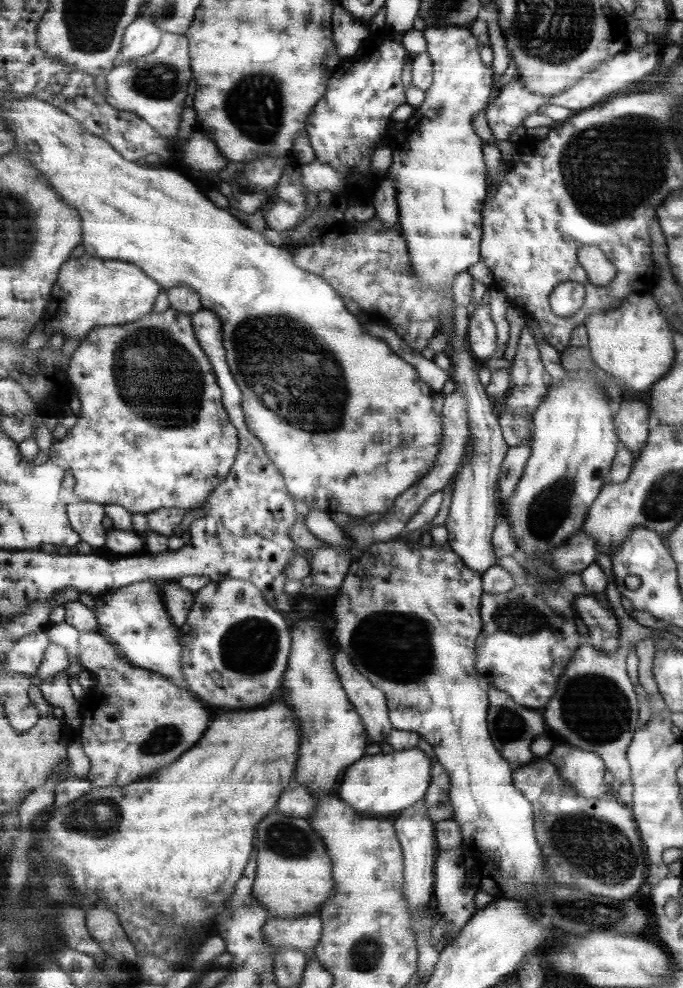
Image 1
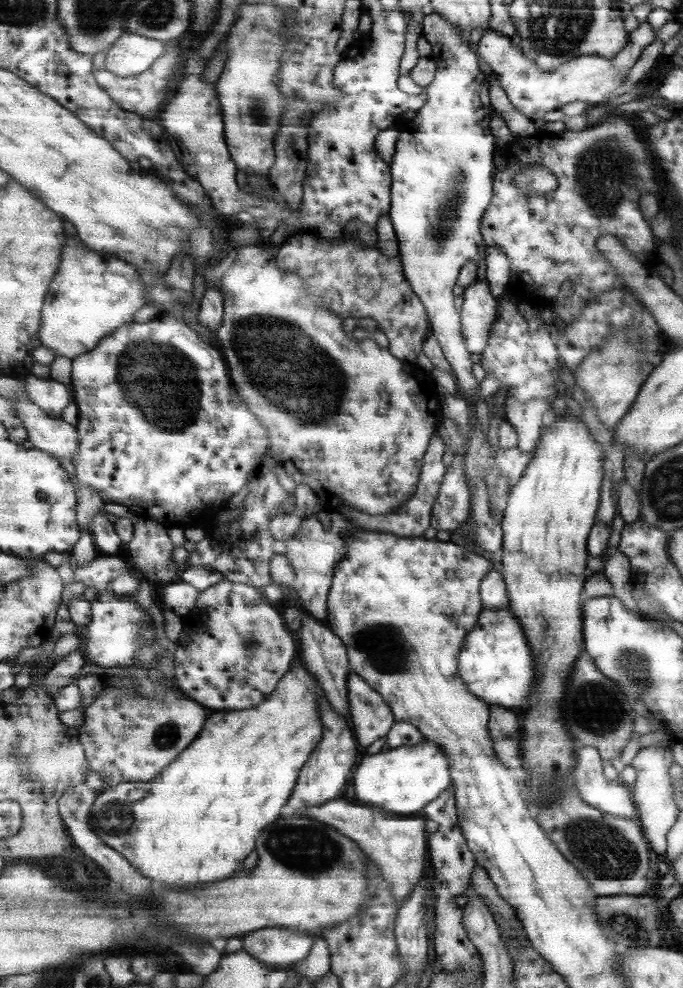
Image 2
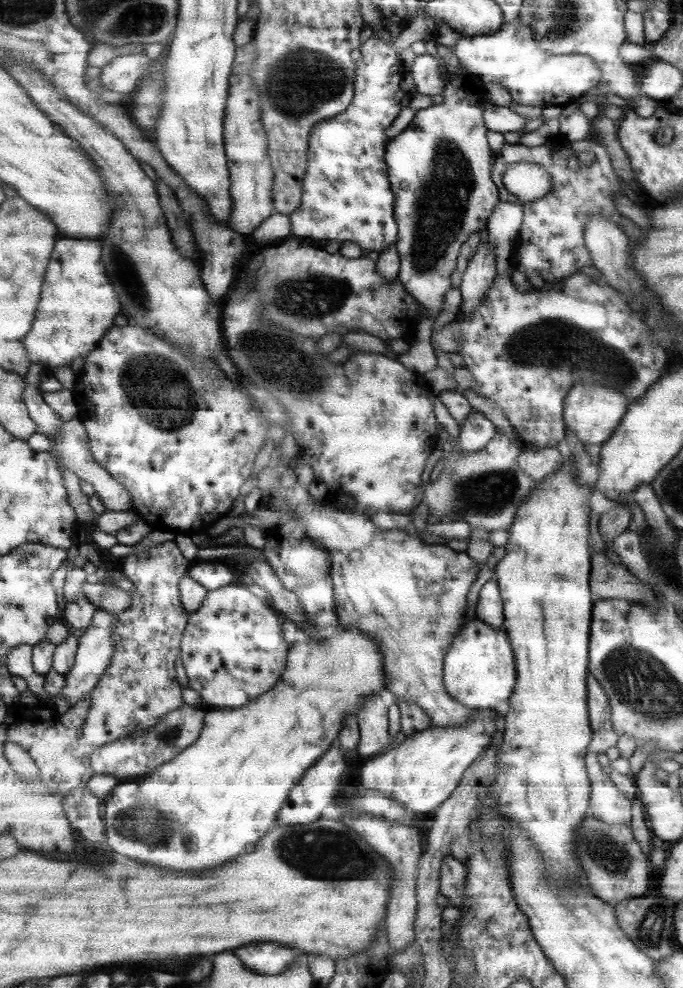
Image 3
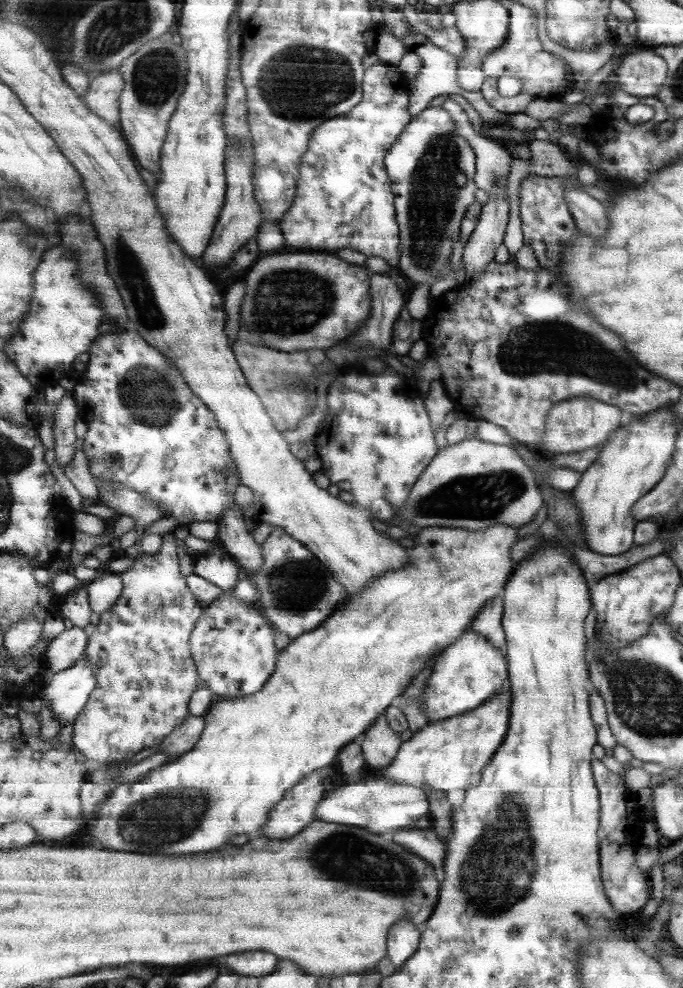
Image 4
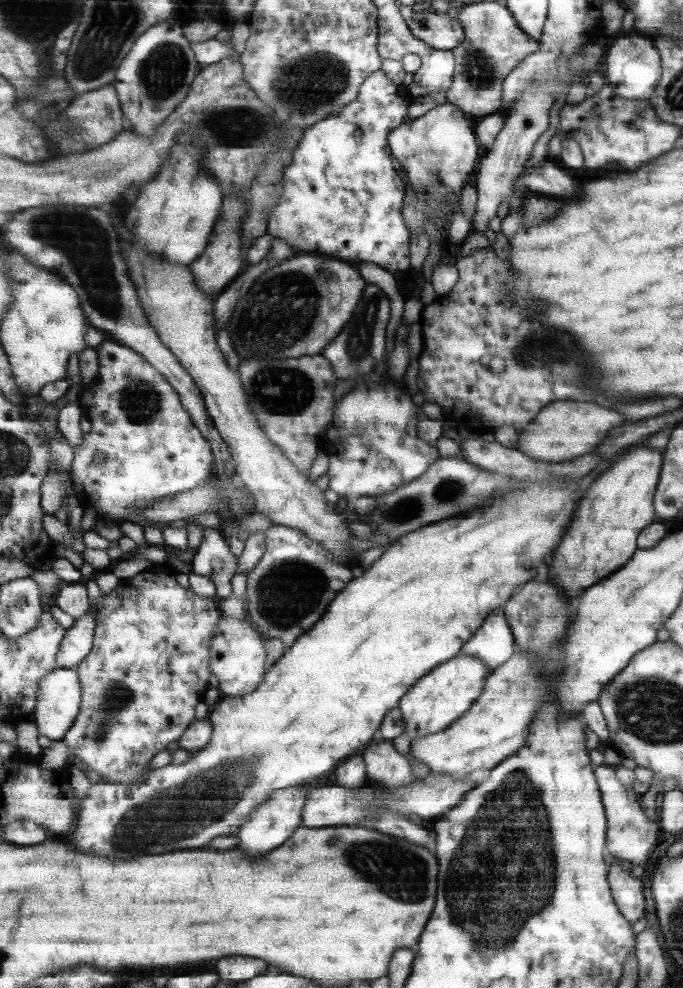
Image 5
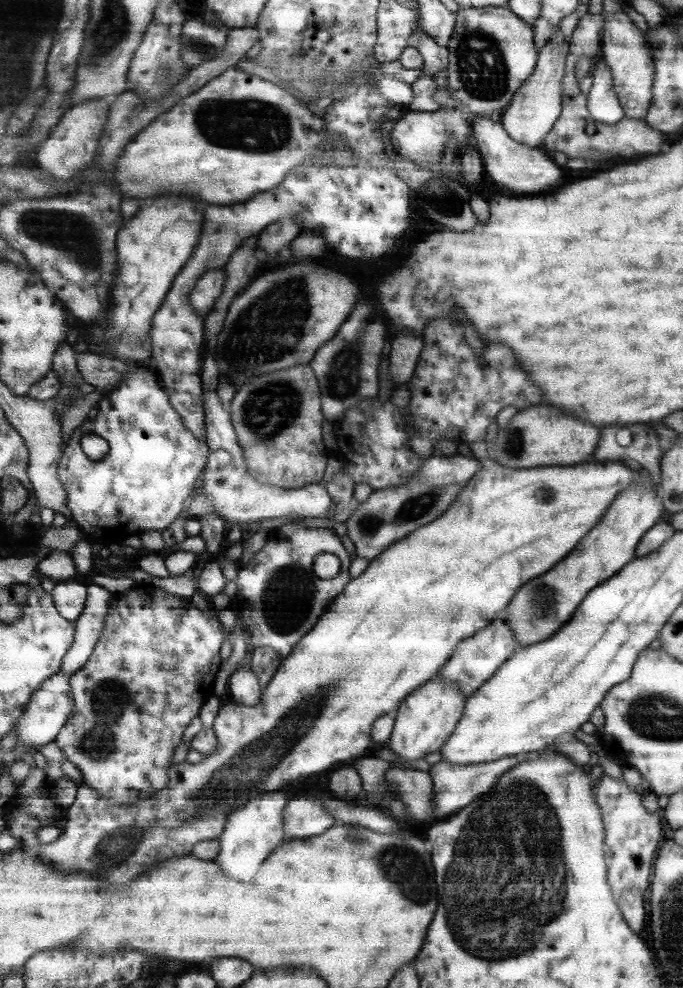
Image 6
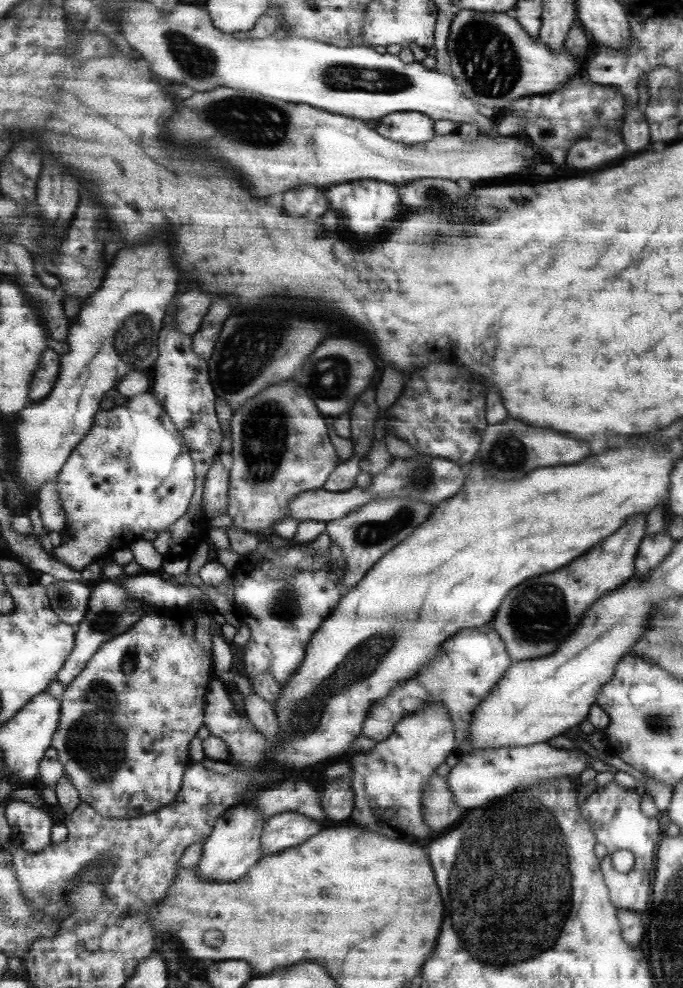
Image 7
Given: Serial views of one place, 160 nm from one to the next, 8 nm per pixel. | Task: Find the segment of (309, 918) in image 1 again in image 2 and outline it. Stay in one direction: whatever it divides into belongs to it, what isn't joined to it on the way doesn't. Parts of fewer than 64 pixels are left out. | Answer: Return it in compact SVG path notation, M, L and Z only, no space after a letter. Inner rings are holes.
M267 928L251 932L245 938L245 950L274 969L292 970L298 962L311 954L315 940L317 938L307 932Z

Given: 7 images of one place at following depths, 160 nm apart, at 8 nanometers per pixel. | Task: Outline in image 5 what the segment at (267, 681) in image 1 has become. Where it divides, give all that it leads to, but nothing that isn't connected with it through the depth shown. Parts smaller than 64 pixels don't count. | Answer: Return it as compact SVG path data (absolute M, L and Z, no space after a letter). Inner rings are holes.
M222 615L218 629L210 640L211 670L218 678L218 687L225 696L243 697L254 693L262 684L268 671L268 652L264 634L247 617L229 618Z

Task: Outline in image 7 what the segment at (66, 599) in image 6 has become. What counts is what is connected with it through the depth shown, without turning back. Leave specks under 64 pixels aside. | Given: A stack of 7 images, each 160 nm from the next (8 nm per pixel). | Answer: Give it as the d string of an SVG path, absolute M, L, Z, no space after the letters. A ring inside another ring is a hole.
M55 580L50 586L52 609L63 622L78 626L89 612L91 593L86 582Z

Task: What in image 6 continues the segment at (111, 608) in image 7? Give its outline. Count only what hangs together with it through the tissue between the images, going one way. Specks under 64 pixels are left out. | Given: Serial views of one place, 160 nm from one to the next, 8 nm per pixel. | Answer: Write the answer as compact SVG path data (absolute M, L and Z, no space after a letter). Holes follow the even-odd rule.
M88 583L88 599L84 613L75 621L74 644L62 662L62 672L71 676L81 670L91 658L109 617L109 602L117 597L103 585Z

